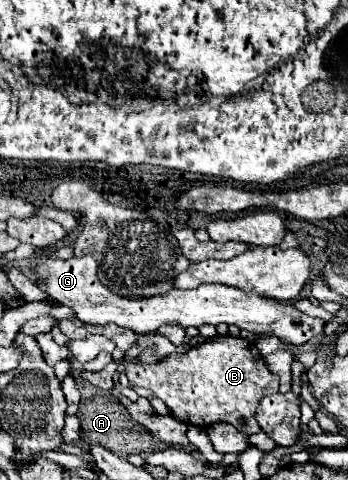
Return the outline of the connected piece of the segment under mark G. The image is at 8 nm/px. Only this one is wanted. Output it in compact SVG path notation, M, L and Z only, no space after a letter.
M40 256L32 264L32 272L36 284L44 286L48 296L52 296L58 304L70 306L76 312L78 320L94 326L116 324L118 328L128 328L136 334L148 334L156 332L162 324L182 324L184 328L204 324L234 324L252 334L274 334L290 346L302 346L308 340L320 336L324 330L324 322L320 318L310 318L296 310L292 304L268 300L256 294L246 294L224 284L202 284L194 290L170 290L166 294L154 294L148 298L120 296L108 290L98 280L94 262L96 260L92 256L74 256L70 260Z

